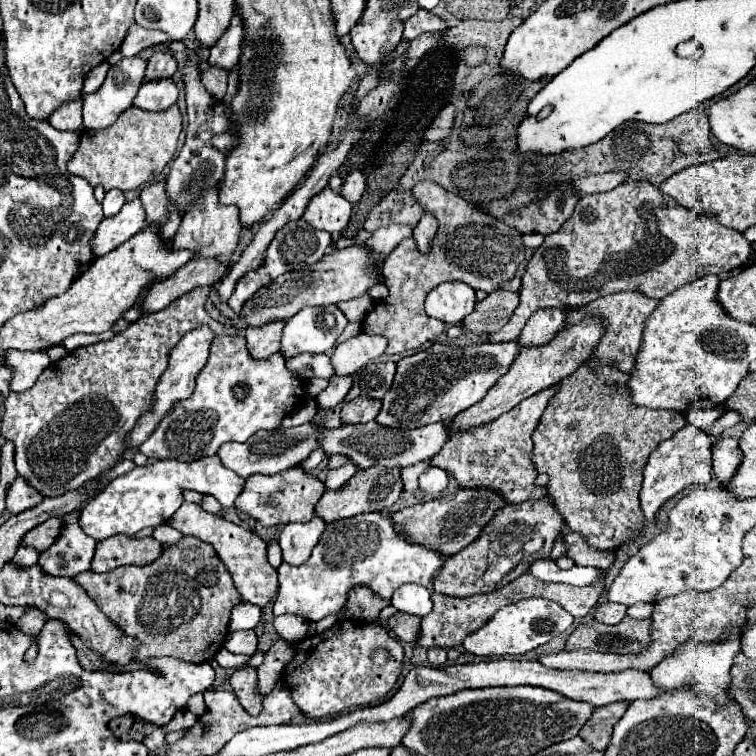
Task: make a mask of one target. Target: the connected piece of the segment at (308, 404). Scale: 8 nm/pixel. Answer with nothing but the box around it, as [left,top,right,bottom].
[282,399,316,427]

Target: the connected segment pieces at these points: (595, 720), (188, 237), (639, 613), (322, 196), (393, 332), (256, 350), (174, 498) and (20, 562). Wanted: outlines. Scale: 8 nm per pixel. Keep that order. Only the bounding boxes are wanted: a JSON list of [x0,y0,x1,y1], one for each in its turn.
[[580,703,628,751],[174,185,240,267],[628,603,654,619],[302,187,352,239],[362,183,524,355],[246,321,284,359],[82,457,244,541],[12,547,40,567]]

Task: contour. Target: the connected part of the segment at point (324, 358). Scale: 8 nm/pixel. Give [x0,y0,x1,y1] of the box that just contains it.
[286,353,334,381]

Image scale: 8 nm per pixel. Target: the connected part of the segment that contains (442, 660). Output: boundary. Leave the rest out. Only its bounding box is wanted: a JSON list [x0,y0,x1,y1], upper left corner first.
[428,647,448,667]

